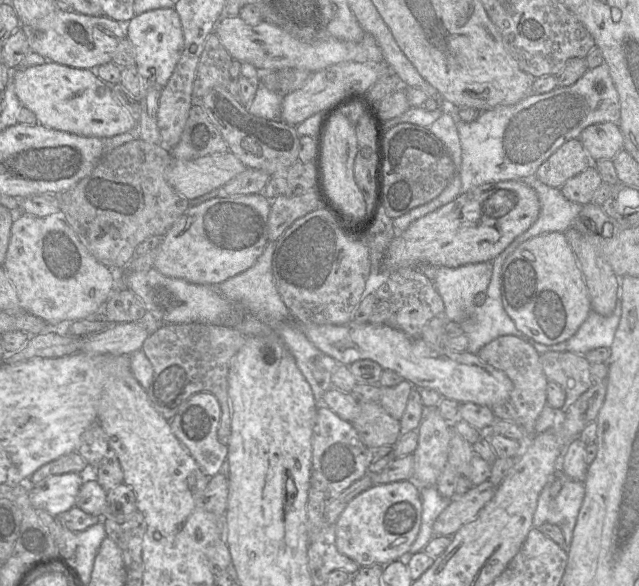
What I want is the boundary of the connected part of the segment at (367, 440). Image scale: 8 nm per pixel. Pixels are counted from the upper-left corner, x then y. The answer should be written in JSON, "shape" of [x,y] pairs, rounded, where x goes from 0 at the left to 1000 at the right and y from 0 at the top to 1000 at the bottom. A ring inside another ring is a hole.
{"shape":[[[562,688],[562,706],[548,722],[576,766],[617,761],[628,742],[624,717],[607,706],[593,688]]]}

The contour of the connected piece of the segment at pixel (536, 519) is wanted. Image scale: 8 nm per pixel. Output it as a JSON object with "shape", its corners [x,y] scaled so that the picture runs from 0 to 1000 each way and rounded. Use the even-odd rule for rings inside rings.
{"shape":[[[873,802],[845,840],[834,879],[836,901],[851,892],[862,892],[876,899],[884,922],[883,939],[887,942],[887,954],[914,846],[914,826],[889,817],[878,802]],[[869,819],[878,821],[879,833],[870,848],[864,848],[861,833],[862,824]]]}

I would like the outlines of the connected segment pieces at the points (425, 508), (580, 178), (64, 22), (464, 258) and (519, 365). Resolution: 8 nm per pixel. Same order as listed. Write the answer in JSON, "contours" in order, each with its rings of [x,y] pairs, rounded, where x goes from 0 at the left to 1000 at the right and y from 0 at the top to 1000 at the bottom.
{"contours":[[[[682,829],[657,833],[660,855],[659,898],[651,922],[642,933],[638,947],[660,940],[678,918],[678,894],[704,855],[704,852],[696,852],[687,843]]],[[[930,282],[890,305],[875,321],[886,340],[906,350],[926,345],[931,326],[942,312],[942,304]]],[[[88,14],[86,26],[74,26],[38,49],[47,85],[85,108],[122,118],[141,118],[152,128],[152,114],[175,106],[188,70],[197,63],[197,43],[167,27],[136,27],[119,20],[99,20]]],[[[820,307],[756,314],[721,329],[704,346],[648,377],[612,411],[599,442],[604,462],[678,451],[714,457],[729,451],[770,447],[808,404],[840,375],[845,346],[839,328]]],[[[803,572],[784,573],[761,590],[748,602],[748,609],[759,619],[787,635],[803,654],[797,684],[803,689],[811,706],[811,724],[826,746],[839,739],[837,724],[856,689],[858,648],[850,635],[845,604],[825,584]]]]}

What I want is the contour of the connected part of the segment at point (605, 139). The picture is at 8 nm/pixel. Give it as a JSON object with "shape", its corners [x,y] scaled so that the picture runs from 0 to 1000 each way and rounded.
{"shape":[[[933,210],[917,217],[906,235],[926,276],[961,268],[975,254],[975,229],[966,210]]]}

